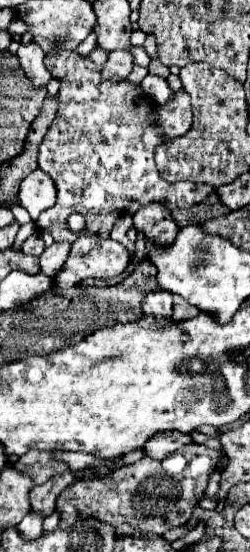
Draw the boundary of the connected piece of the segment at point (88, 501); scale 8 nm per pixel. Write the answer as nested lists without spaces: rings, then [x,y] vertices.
[[[190,443],[162,461],[142,457],[140,461],[120,467],[106,477],[92,481],[80,479],[66,487],[56,501],[56,509],[62,513],[60,527],[74,523],[74,511],[80,517],[98,515],[98,519],[106,519],[106,523],[114,525],[128,521],[134,523],[134,527],[138,527],[140,531],[150,531],[156,535],[162,535],[176,525],[184,525],[192,515],[192,507],[204,495],[208,475],[218,465],[220,453],[222,449],[210,449],[206,445]]]

